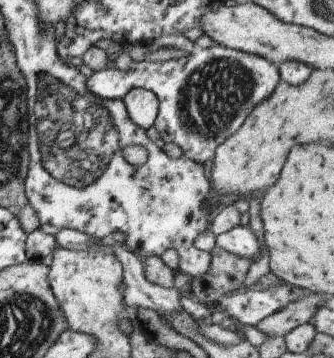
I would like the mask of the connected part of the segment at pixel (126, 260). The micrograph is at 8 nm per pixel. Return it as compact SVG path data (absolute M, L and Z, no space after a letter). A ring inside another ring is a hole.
M109 245L113 256L121 264L124 285L123 303L139 309L153 310L157 316L169 320L179 306L179 292L174 287L164 288L147 281L143 276L141 260L133 255L124 245Z

